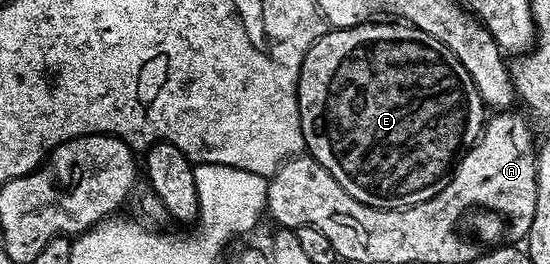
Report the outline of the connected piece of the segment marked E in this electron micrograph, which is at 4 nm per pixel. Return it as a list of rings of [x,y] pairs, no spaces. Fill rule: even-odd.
[[[370,20],[359,26],[342,30],[329,28],[322,33],[320,38],[313,41],[299,72],[297,107],[301,113],[301,135],[305,141],[308,157],[323,164],[323,168],[327,168],[327,172],[331,172],[331,176],[335,176],[335,180],[339,180],[341,187],[347,192],[351,192],[351,196],[355,196],[355,200],[359,200],[359,204],[367,204],[371,208],[398,210],[415,204],[423,204],[440,192],[443,179],[450,173],[454,163],[458,161],[463,148],[480,139],[481,131],[487,121],[487,107],[481,101],[467,68],[463,68],[463,64],[459,64],[459,60],[455,56],[455,52],[451,52],[451,48],[447,48],[439,40],[435,40],[435,36],[423,32],[417,26],[410,26],[404,21],[377,21],[379,20]]]

